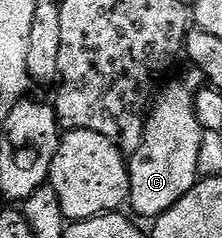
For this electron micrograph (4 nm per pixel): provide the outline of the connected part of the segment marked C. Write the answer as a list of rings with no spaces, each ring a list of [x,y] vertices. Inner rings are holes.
[[[188,67],[186,71],[180,80],[175,80],[172,84],[164,83],[154,97],[147,113],[147,123],[143,126],[141,150],[137,150],[129,158],[129,208],[136,212],[136,217],[158,218],[181,198],[185,198],[185,194],[189,194],[191,187],[200,179],[199,155],[203,152],[205,133],[197,122],[195,96],[204,87],[205,81],[201,70]]]

